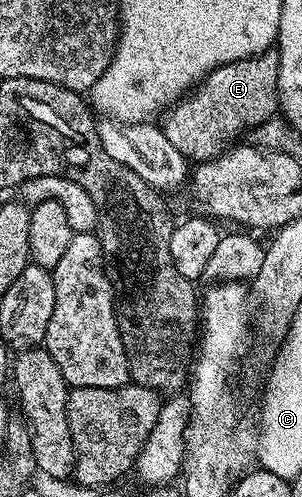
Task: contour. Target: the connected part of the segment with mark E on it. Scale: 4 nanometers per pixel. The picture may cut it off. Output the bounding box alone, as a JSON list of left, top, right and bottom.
[160,48,278,162]

